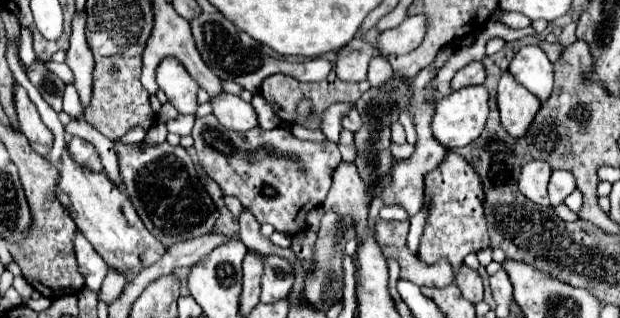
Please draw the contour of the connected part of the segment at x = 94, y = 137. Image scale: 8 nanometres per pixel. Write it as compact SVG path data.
M72 119L64 129L66 129L66 133L72 133L76 137L84 137L86 141L92 143L100 155L104 171L110 181L117 186L122 184L118 156L116 156L118 153L113 141L88 125L84 119L78 119L78 123L74 123L74 119Z

